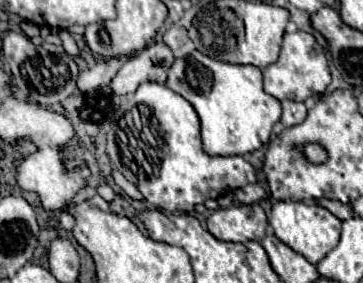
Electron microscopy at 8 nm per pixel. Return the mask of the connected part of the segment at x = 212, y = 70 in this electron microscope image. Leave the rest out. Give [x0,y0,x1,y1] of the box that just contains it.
[167,51,281,155]

